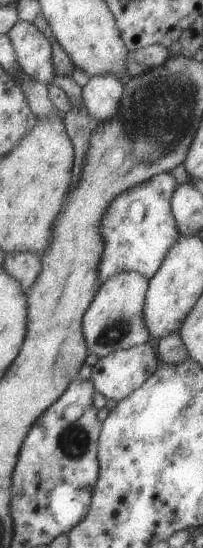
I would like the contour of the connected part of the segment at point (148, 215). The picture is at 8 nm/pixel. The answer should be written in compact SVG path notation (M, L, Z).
M167 171L135 183L111 200L99 221L103 250L97 264L97 284L118 272L136 272L147 280L157 272L168 250L180 237L170 211L170 198L177 187L175 178Z

